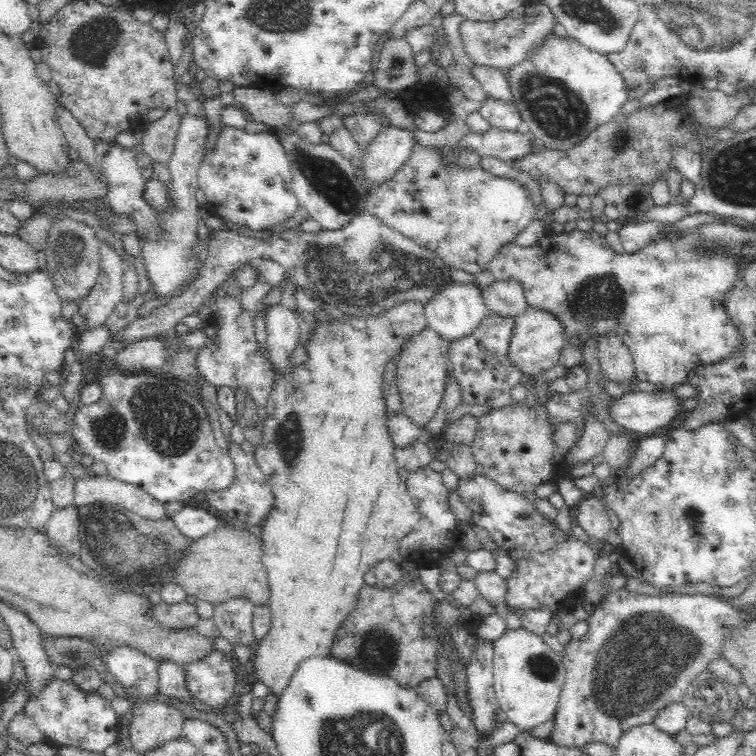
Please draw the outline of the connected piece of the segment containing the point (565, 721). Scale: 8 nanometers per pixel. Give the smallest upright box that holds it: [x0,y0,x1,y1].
[548,588,753,749]

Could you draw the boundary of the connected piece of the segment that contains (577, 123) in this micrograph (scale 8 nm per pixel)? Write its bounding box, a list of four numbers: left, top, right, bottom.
[508,37,632,150]

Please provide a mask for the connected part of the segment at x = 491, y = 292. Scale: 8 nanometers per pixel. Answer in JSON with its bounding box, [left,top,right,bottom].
[483,275,528,314]

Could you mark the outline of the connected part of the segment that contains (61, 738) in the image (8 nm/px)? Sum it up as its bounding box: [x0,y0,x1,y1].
[23,678,120,755]

